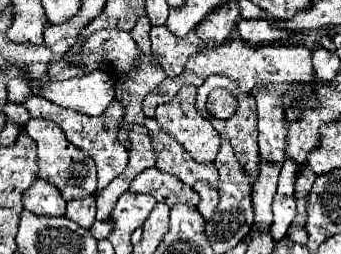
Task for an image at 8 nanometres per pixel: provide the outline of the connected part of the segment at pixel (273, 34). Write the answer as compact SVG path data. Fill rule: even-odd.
M242 18L236 24L236 28L238 28L240 38L246 40L248 44L252 44L252 46L258 46L258 44L264 44L264 42L276 42L276 40L290 36L290 32L286 32L286 30L272 28L268 20L244 20Z

